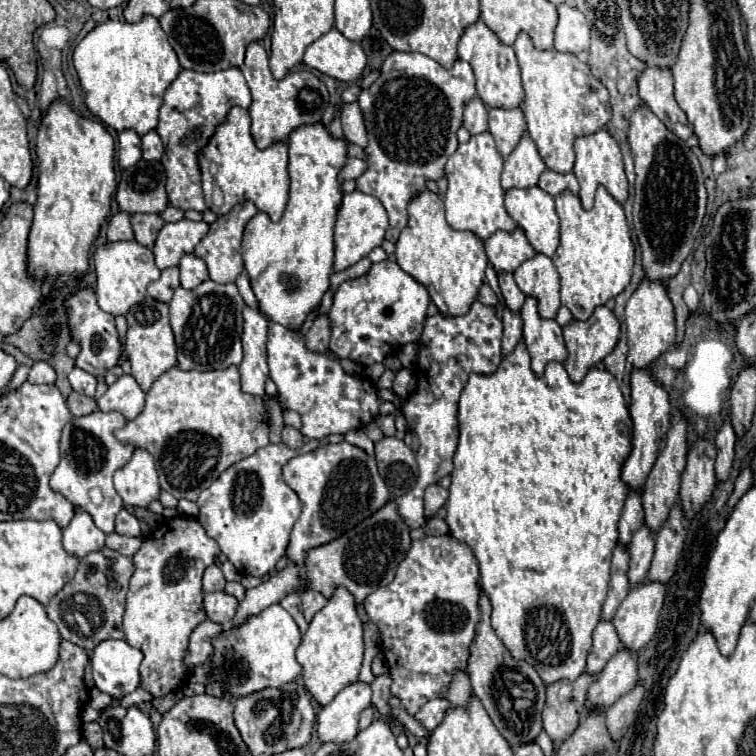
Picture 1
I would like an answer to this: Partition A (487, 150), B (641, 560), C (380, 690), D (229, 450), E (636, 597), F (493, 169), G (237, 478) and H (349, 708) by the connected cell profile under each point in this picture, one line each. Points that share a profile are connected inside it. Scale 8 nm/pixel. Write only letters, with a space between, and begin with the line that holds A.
A F
B
C
D
E
G
H

